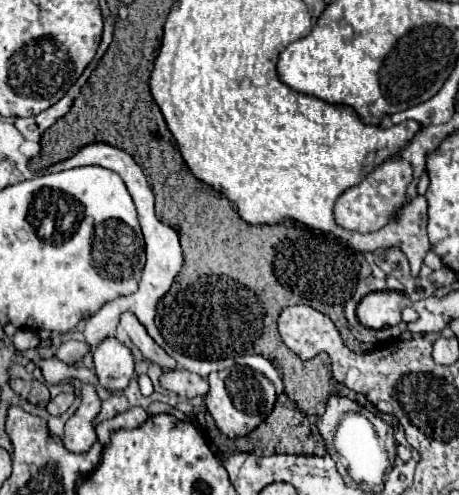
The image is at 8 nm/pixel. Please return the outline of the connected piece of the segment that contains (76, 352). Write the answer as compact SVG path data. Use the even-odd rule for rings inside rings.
M66 342L66 344L62 344L60 348L58 348L58 352L56 352L56 358L60 358L62 362L66 362L66 364L74 364L74 362L80 362L86 354L90 352L90 346L84 342Z

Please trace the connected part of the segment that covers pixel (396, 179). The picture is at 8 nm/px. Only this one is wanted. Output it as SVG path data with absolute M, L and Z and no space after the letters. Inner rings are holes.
M402 158L392 160L392 164L376 166L376 170L370 176L366 176L358 186L348 188L338 198L336 208L334 208L336 222L346 230L356 230L356 232L374 232L374 230L378 230L404 204L406 188L408 188L410 182L412 182L412 168Z

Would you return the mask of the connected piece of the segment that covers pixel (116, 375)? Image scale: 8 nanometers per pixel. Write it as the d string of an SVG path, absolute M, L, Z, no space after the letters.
M106 338L92 354L100 386L110 392L122 392L134 376L132 352L116 338Z

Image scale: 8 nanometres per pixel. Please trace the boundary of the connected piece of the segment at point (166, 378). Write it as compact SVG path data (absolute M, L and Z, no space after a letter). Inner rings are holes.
M172 370L168 374L162 376L162 386L178 396L186 396L186 398L196 398L196 396L206 396L210 386L208 382L198 376L192 374L188 370Z

